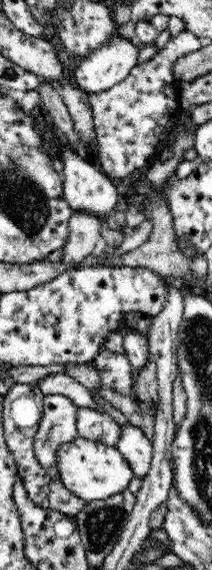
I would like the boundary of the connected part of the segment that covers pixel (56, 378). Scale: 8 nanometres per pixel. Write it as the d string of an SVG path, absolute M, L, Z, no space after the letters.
M65 372L46 375L37 382L37 385L45 395L64 395L71 398L77 408L87 407L100 410L90 397L90 390Z

